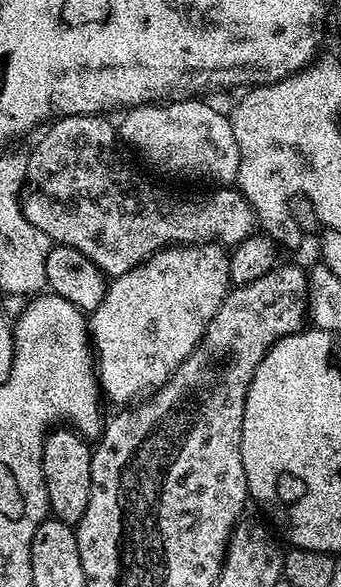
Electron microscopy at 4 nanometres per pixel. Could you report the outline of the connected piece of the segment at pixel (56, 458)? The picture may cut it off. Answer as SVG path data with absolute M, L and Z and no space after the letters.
M67 426L56 427L43 437L41 479L47 491L47 507L54 519L74 526L78 524L81 514L85 514L91 485L92 451L92 445Z

